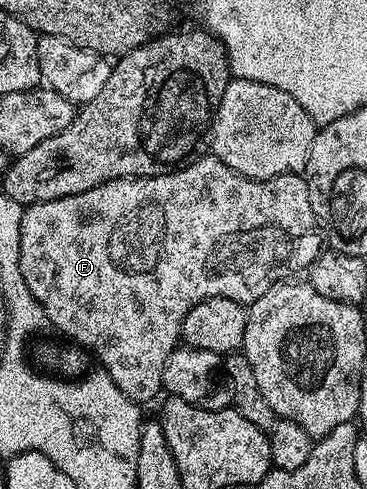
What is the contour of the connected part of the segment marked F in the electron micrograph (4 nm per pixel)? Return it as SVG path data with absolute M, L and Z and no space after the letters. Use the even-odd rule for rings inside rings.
M204 157L195 163L174 171L168 175L148 175L146 177L128 177L126 179L110 179L107 183L97 185L85 193L77 193L69 197L61 197L57 201L32 203L24 206L20 227L21 241L21 277L25 277L25 285L29 285L29 293L37 297L48 324L60 331L72 344L86 349L92 356L100 359L102 370L135 403L146 405L150 399L158 400L163 391L163 370L165 361L169 361L169 353L180 346L183 333L183 318L193 305L206 299L220 295L244 305L257 301L259 295L265 293L273 285L296 278L298 271L306 272L314 259L319 256L325 239L321 234L321 224L315 216L313 205L309 205L309 189L303 175L282 175L272 179L246 179L229 165L214 157Z

